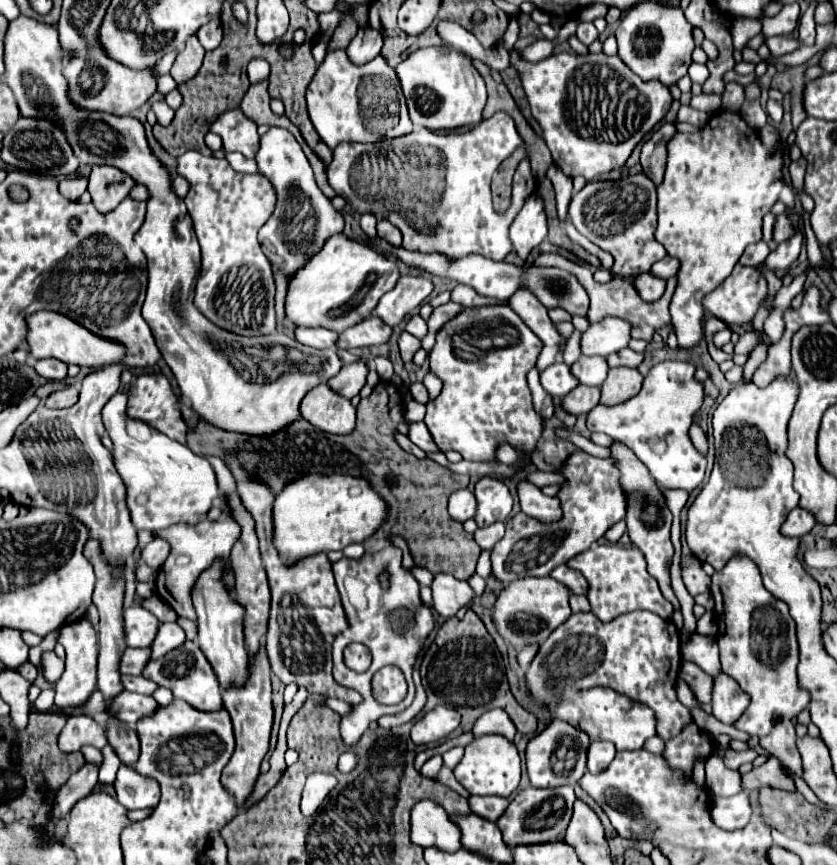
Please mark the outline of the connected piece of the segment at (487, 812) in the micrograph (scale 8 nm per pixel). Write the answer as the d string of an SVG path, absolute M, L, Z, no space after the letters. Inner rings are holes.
M474 795L474 797L468 797L468 803L472 813L482 815L488 821L496 821L510 802L504 797Z

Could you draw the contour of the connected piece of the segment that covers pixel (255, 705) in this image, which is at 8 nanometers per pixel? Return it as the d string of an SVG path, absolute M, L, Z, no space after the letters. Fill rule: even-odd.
M260 649L256 657L250 659L250 679L240 689L228 689L222 691L224 709L230 713L234 723L234 735L236 735L236 751L230 759L230 763L222 771L222 785L232 793L238 811L244 811L246 801L252 793L252 787L260 775L260 763L266 757L270 749L270 731L272 731L272 687L270 687L270 665L266 651Z

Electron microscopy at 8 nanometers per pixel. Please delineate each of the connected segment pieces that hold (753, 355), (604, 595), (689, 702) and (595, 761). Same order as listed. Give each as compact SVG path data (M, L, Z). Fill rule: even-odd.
M759 345L750 353L748 360L744 365L743 371L745 383L751 381L756 369L765 361L769 346L770 345Z
M594 545L582 555L576 555L568 561L568 567L578 569L584 573L584 577L590 583L588 601L592 605L592 613L600 621L612 621L622 613L646 609L662 619L672 617L670 603L666 603L664 595L660 593L660 587L654 577L646 571L646 559L638 547L620 547L620 545Z
M680 678L677 680L676 686L677 697L679 701L689 709L700 708L699 702L693 696L692 691Z
M596 741L596 743L590 743L590 751L588 751L588 771L590 773L600 773L604 771L610 761L614 759L614 743L610 741Z

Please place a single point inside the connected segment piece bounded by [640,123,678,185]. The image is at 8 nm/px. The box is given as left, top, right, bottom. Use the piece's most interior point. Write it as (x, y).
(653, 158)

